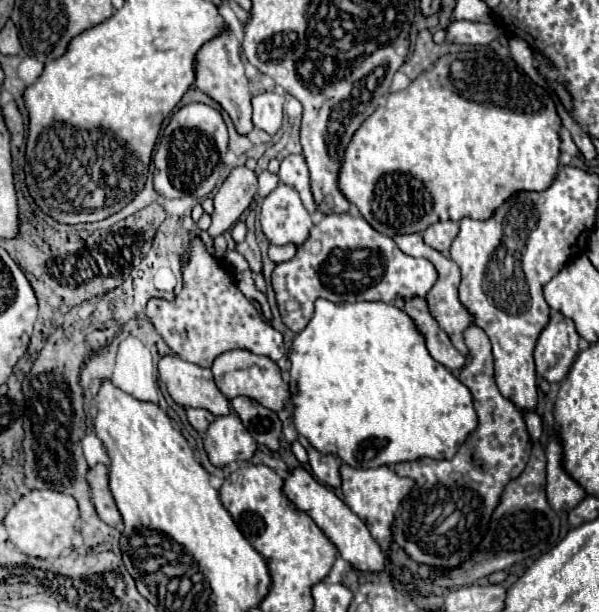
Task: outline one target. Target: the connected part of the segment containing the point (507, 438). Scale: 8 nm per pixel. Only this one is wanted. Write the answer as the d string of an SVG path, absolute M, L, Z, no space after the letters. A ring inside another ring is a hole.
M470 327L464 337L470 349L470 361L460 371L460 381L474 397L474 409L478 413L476 431L452 459L436 461L424 457L394 465L394 471L402 477L410 477L414 487L396 511L392 541L398 543L414 563L436 569L454 569L472 557L488 533L490 517L500 503L504 487L508 481L520 477L532 451L524 415L512 401L504 399L496 387L494 357L486 333L480 327Z

